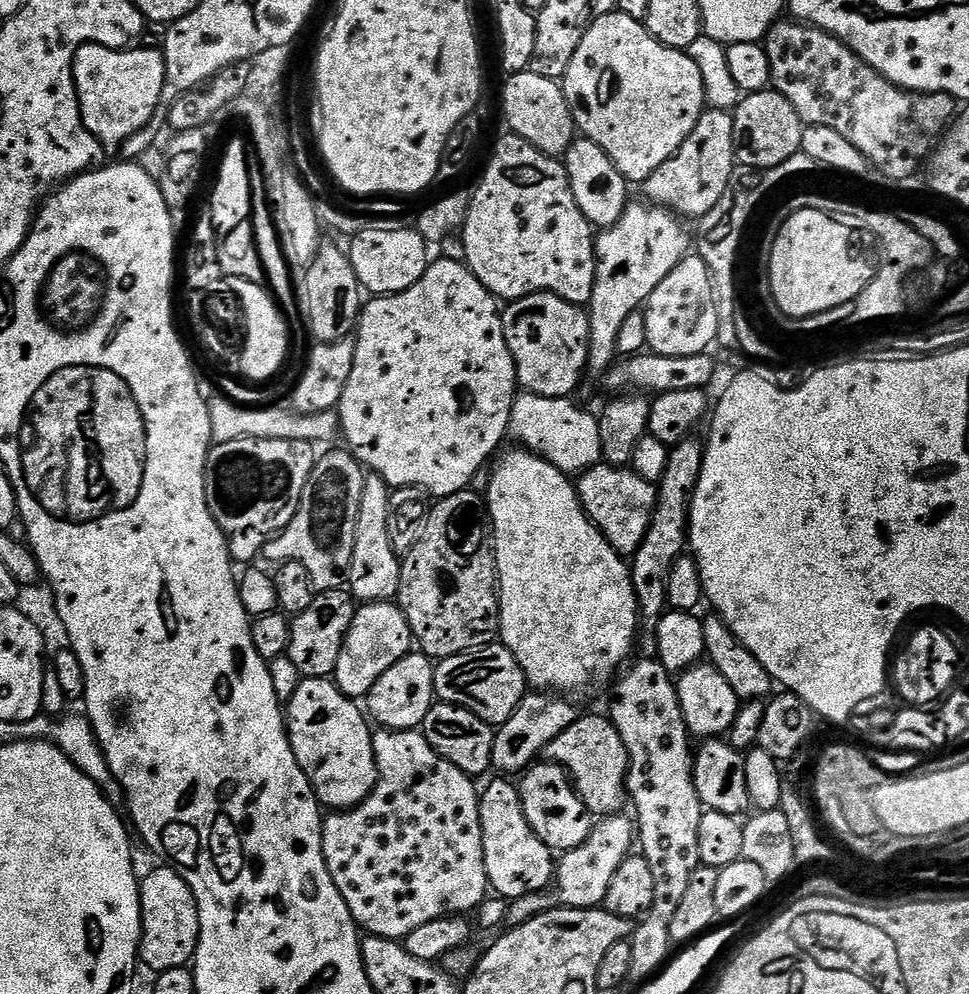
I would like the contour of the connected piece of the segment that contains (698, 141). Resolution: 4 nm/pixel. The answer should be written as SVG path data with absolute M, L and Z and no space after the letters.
M705 107L698 118L690 138L682 142L678 151L650 178L643 181L642 188L651 203L669 209L681 218L704 216L720 204L720 199L729 195L732 171L737 166L736 144L734 142L734 122L732 112Z

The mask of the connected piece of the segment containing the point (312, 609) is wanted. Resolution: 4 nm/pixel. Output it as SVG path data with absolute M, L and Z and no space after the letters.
M333 590L317 594L309 608L291 617L290 646L286 657L297 667L301 677L328 678L335 673L338 654L342 654L344 639L350 630L350 622L354 622L357 607L357 601L347 591Z

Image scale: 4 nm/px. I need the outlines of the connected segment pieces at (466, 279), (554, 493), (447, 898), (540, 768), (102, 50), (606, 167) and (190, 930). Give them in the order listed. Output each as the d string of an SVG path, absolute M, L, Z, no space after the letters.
M433 259L429 263L426 274L410 286L410 290L399 292L393 296L378 296L369 299L363 305L354 333L356 349L354 350L354 370L350 370L350 378L346 382L346 390L342 390L342 398L338 405L340 432L346 443L347 451L368 472L378 474L388 483L389 488L419 488L421 492L432 498L453 496L455 492L465 491L481 475L484 463L497 455L496 447L509 435L512 404L518 395L516 383L516 367L510 354L510 346L506 346L506 334L502 326L502 308L497 297L478 282L476 275L468 265L459 260Z
M517 451L499 457L500 465L490 472L486 487L500 597L499 639L512 651L533 689L572 694L568 692L611 681L629 663L637 647L642 617L632 585L632 569L584 513L570 476L531 451Z
M380 730L373 735L372 745L376 755L376 788L357 808L336 810L323 817L322 850L324 851L324 861L330 870L330 878L334 882L334 886L338 886L338 894L342 894L342 898L357 925L365 933L400 942L405 936L409 936L414 930L418 930L418 926L426 926L426 922L437 920L443 916L468 914L471 913L471 908L472 911L479 909L489 895L490 885L484 865L482 826L480 825L480 792L478 791L477 781L473 777L466 775L462 770L458 770L458 766L446 762L446 758L442 758L433 750L430 742L426 742L423 731Z
M537 762L523 773L522 779L524 781L519 781L518 787L524 813L540 841L556 854L582 846L592 832L594 820L587 806L580 801L568 773L559 764Z
M86 43L78 48L75 54L75 62L72 68L72 74L75 78L76 93L79 94L80 102L80 111L83 114L83 122L86 125L87 129L90 130L96 138L98 138L101 145L105 149L112 150L112 148L119 149L129 138L133 137L134 134L140 133L144 128L149 127L153 121L152 118L156 114L156 110L161 107L164 97L164 88L165 88L165 56L161 49L154 48L140 48L134 50L135 48L128 49L117 49L102 46L99 43Z
M577 138L564 153L562 163L568 172L570 186L574 190L574 202L578 202L578 210L582 210L588 223L596 230L614 226L614 222L622 218L625 208L630 203L630 184L614 166L614 162L610 162L606 150L602 150L602 146L590 139Z
M171 866L156 868L140 880L140 955L139 963L159 974L193 963L200 941L198 906L190 886Z

